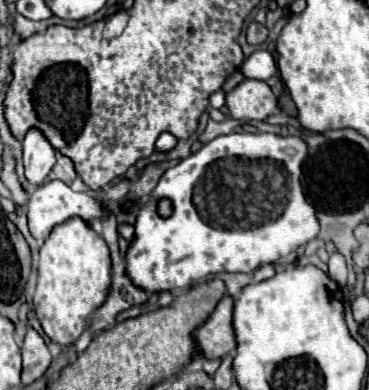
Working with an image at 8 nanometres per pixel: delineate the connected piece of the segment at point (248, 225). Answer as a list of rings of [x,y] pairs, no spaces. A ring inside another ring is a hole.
[[[233,132],[217,136],[189,158],[169,168],[153,190],[151,200],[141,206],[135,222],[135,238],[127,250],[127,274],[133,284],[147,292],[177,290],[209,274],[253,272],[305,246],[319,234],[317,210],[307,202],[301,186],[301,166],[307,154],[309,146],[301,136]],[[159,198],[173,200],[173,216],[167,220],[155,214],[155,202]]]

